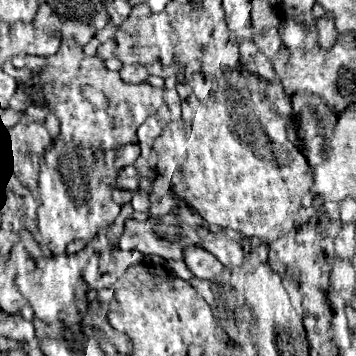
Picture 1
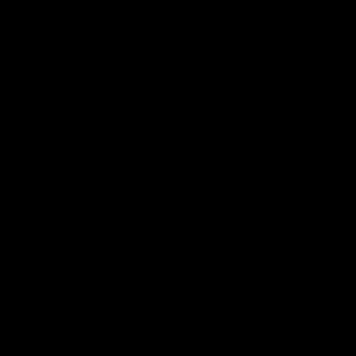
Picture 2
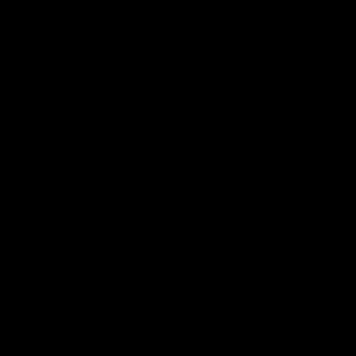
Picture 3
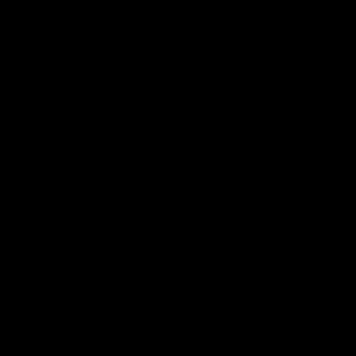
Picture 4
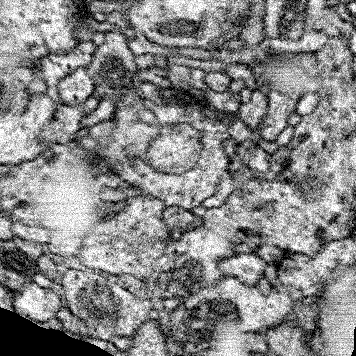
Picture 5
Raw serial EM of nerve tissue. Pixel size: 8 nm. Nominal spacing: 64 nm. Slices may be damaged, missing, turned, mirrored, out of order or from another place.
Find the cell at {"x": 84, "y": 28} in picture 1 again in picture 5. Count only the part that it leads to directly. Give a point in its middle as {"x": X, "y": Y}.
{"x": 318, "y": 15}

